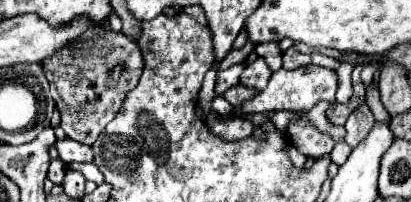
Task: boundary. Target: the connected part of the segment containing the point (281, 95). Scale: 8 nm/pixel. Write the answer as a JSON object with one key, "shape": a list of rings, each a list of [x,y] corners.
{"shape":[[[308,65],[294,71],[278,69],[272,73],[270,83],[266,89],[262,89],[254,99],[246,101],[242,107],[234,107],[234,115],[242,113],[262,113],[262,111],[310,111],[320,101],[334,101],[338,89],[338,75],[334,69],[320,67],[320,65]]]}

